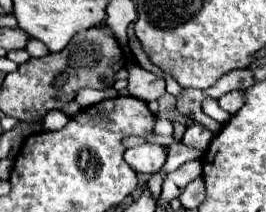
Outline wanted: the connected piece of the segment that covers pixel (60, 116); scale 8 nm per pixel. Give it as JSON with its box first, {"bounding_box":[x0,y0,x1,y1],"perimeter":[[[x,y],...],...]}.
{"bounding_box":[42,111,68,131],"perimeter":[[[48,111],[48,113],[44,115],[42,127],[44,127],[44,131],[58,131],[58,129],[62,129],[66,123],[68,123],[68,115],[64,115],[62,111]]]}

